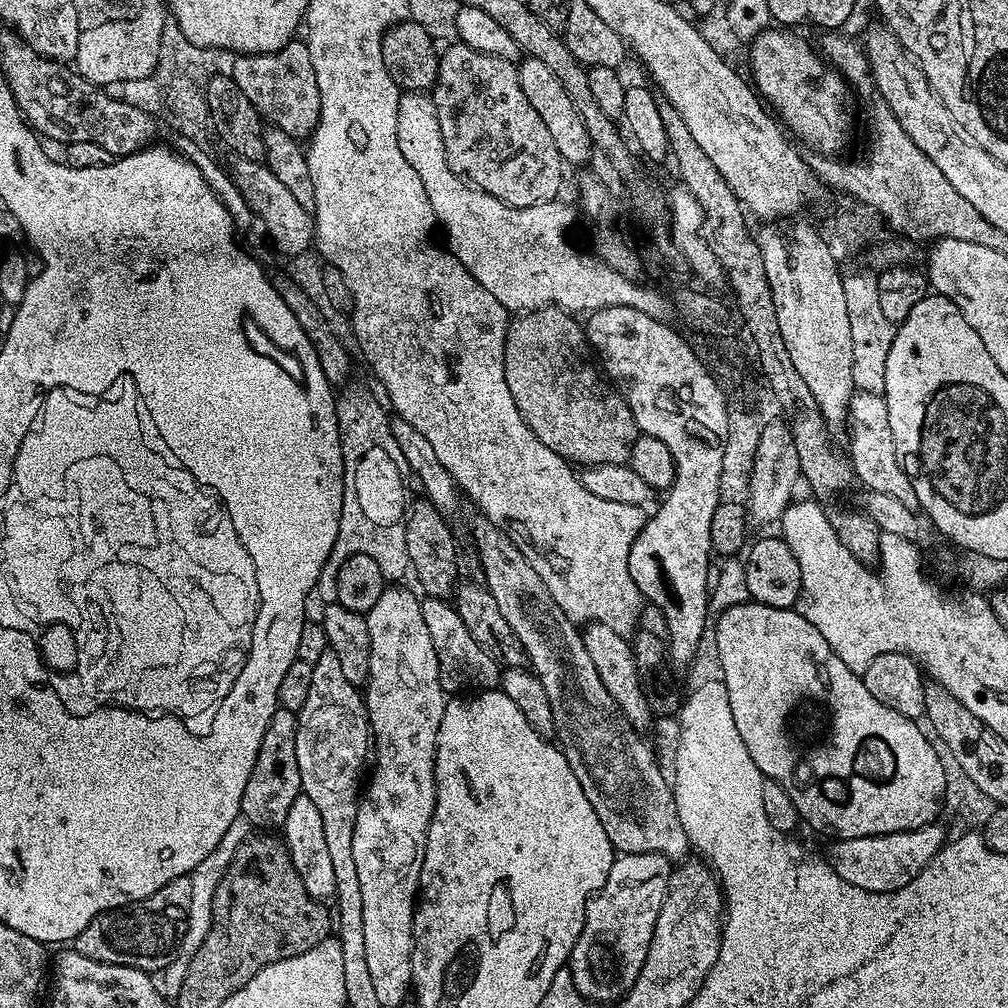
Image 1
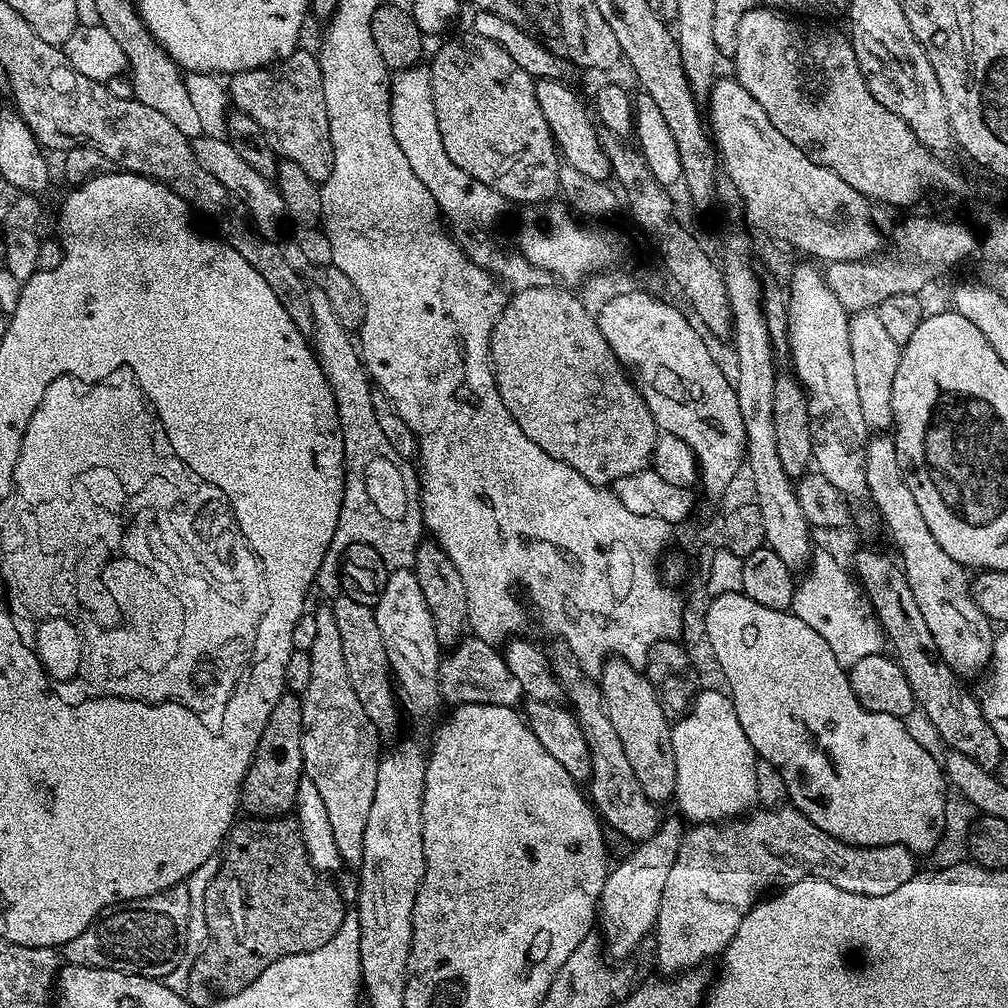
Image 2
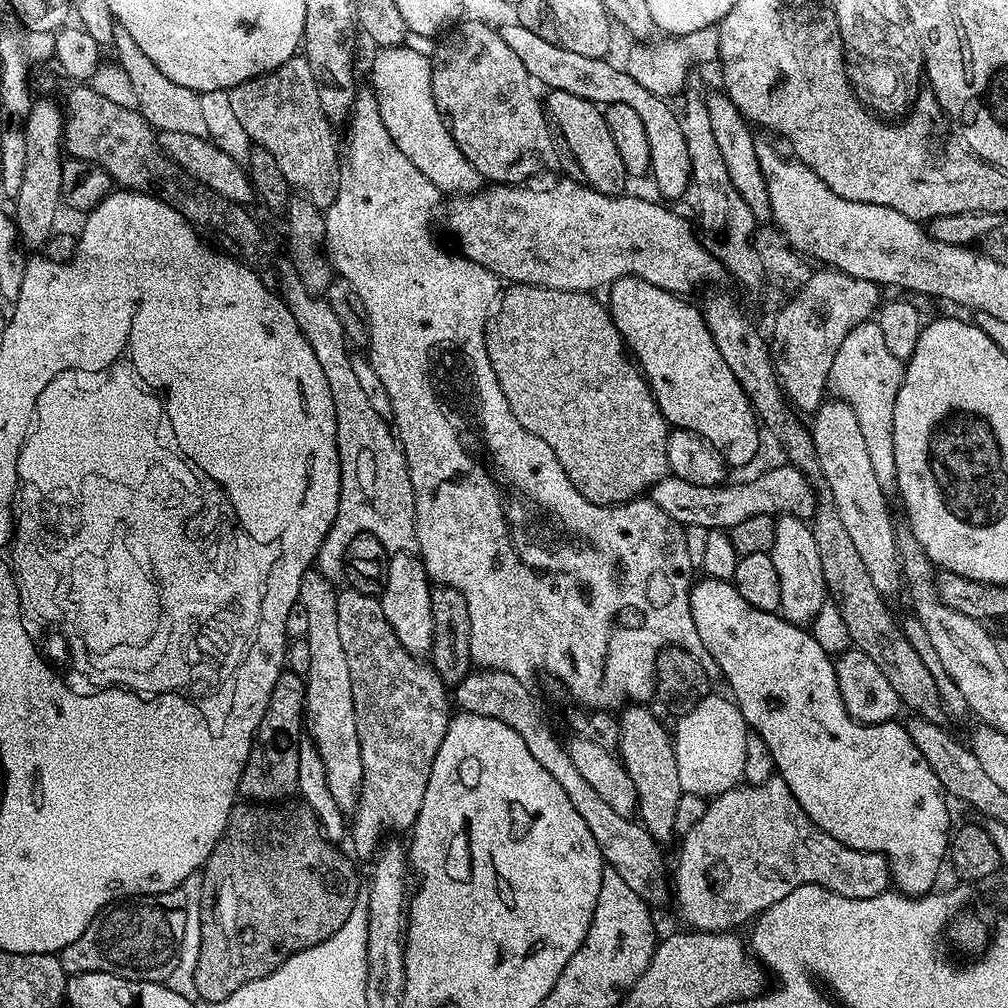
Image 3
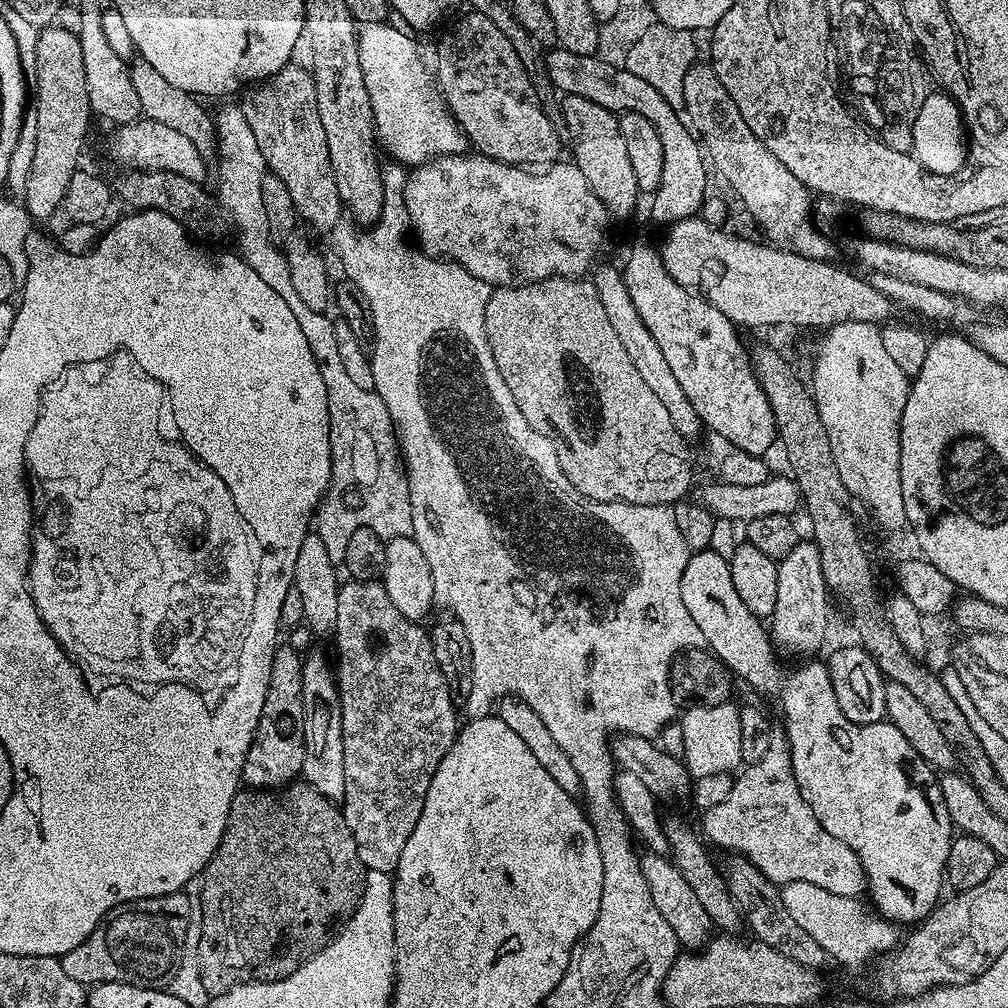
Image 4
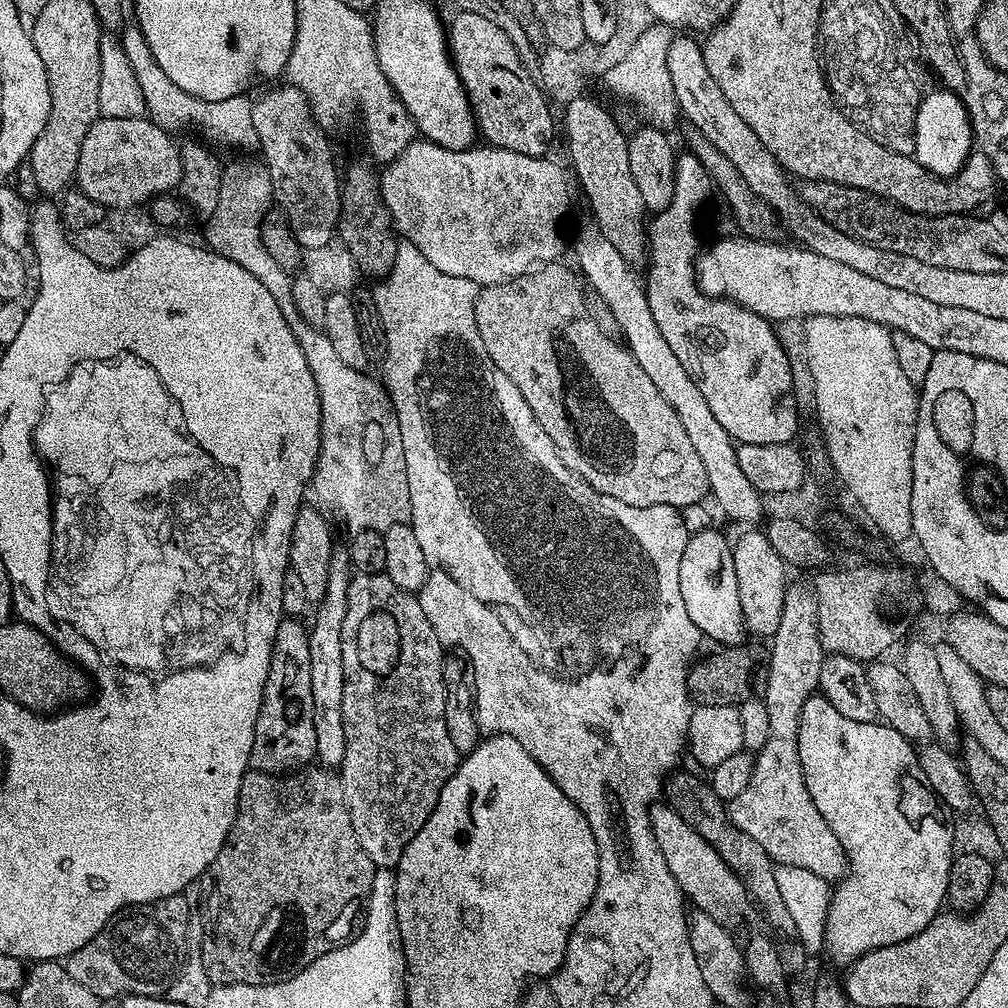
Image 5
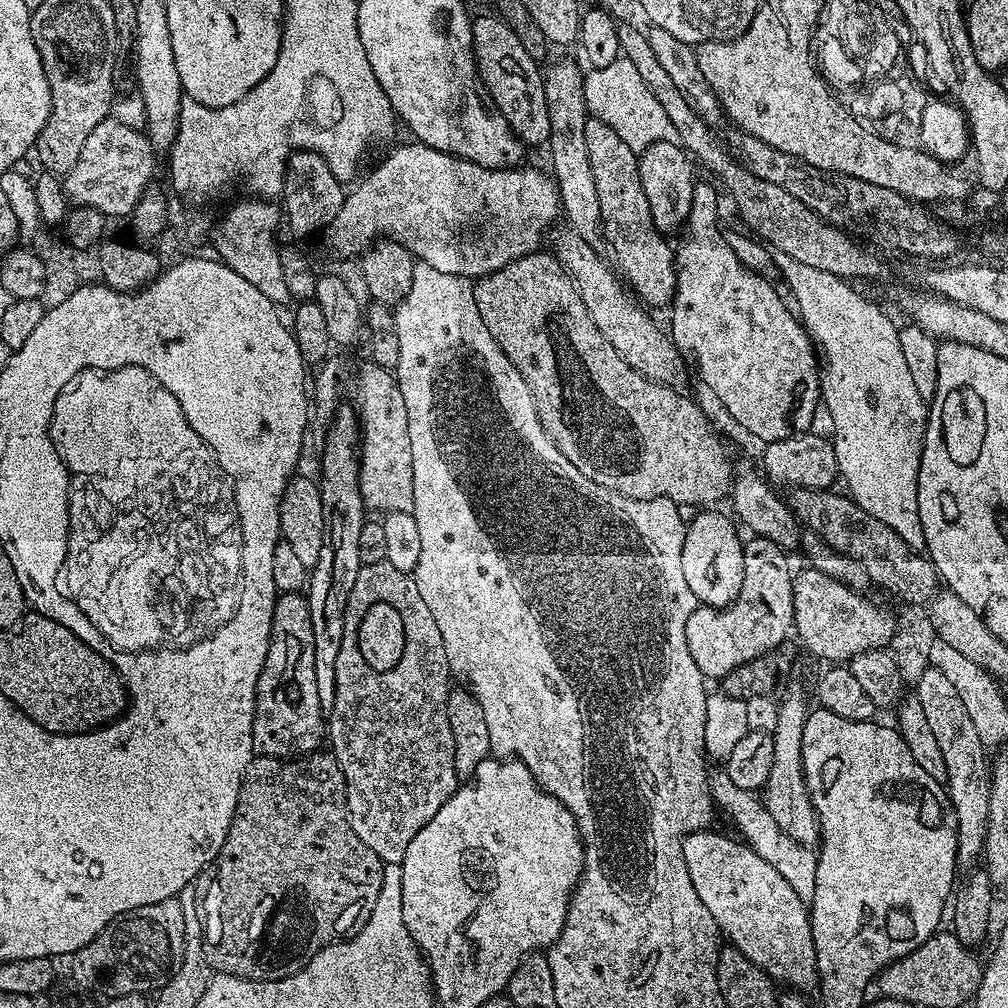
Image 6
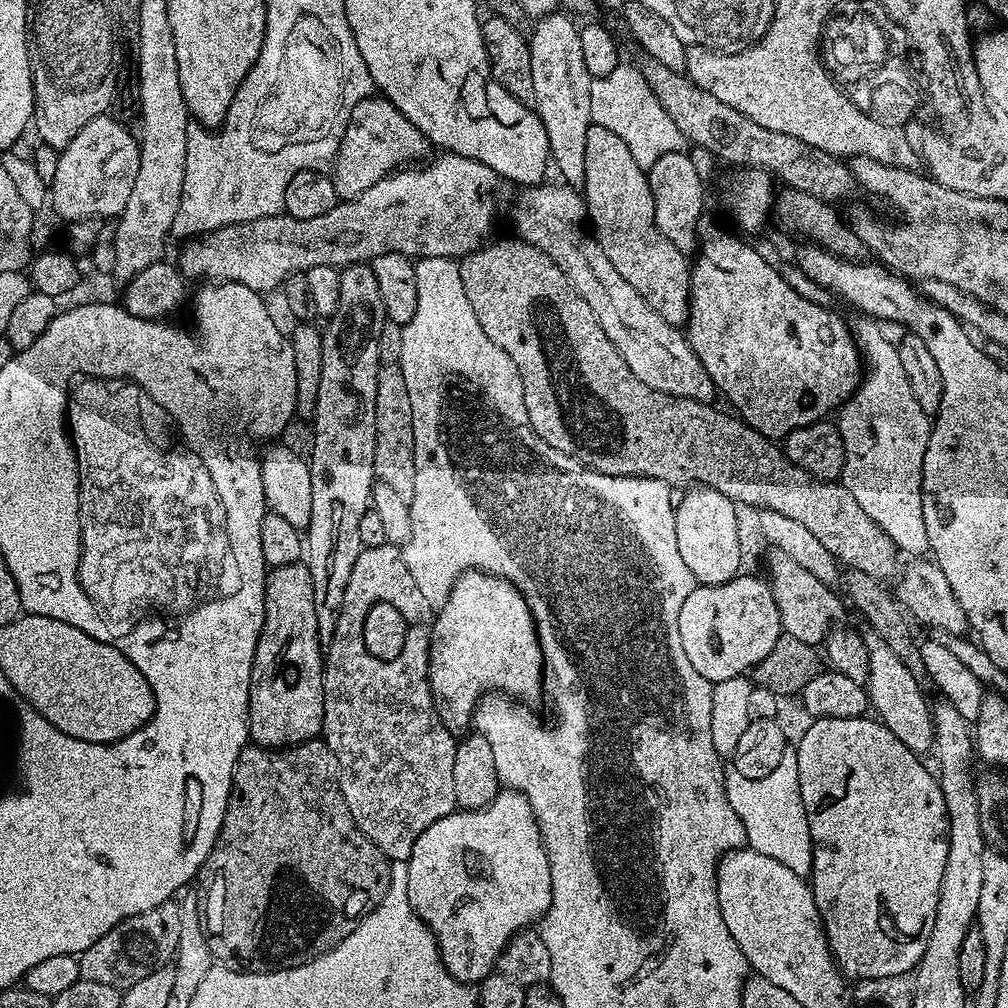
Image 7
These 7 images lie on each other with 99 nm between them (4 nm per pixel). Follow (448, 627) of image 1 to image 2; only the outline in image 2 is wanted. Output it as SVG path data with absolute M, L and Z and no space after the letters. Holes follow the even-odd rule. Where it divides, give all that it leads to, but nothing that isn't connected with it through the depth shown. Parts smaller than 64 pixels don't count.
M469 635L455 648L443 653L438 669L438 682L441 701L448 706L493 704L516 708L525 699L522 686L518 683L518 678L510 674L510 666L506 666L501 649L473 635Z

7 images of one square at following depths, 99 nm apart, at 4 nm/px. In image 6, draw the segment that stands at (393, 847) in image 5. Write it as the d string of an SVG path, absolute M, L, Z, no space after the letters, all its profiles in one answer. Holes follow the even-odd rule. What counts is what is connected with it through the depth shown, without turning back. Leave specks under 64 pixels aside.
M432 644L432 650L434 652L426 654L428 666L406 666L406 670L400 670L402 680L386 680L376 692L372 692L370 700L352 700L354 688L336 684L334 706L326 716L326 740L329 745L332 743L330 751L340 764L352 829L385 864L402 863L406 846L410 846L414 834L418 834L418 830L442 810L458 787L454 770L454 738L450 735L450 718L446 714L450 691L446 646L438 648L438 644Z

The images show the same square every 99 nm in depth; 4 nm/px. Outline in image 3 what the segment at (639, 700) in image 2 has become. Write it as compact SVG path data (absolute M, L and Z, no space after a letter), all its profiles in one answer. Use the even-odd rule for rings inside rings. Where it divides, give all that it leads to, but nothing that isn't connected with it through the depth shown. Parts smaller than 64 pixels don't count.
M629 703L618 716L620 740L617 744L619 759L634 782L637 815L644 828L659 844L666 844L676 836L675 815L681 798L681 782L675 743L671 733L664 728L647 705Z

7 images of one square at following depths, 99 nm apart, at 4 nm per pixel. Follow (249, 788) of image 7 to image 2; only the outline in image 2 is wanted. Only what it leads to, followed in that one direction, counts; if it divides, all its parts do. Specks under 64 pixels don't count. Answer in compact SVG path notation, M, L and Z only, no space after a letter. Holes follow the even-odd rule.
M240 818L233 823L228 830L228 835L222 845L222 855L220 856L220 869L218 874L214 874L214 882L210 882L210 886L206 890L206 898L204 899L204 913L206 914L206 926L208 927L208 940L204 944L204 949L198 954L198 958L192 964L190 970L190 978L188 979L187 998L193 1006L199 1005L200 996L212 996L211 998L223 998L233 996L235 992L240 992L250 982L254 982L258 978L258 974L262 974L262 970L266 970L266 966L270 966L274 962L278 962L287 956L294 954L302 954L310 950L318 950L318 946L326 946L326 942L330 942L330 938L334 938L334 934L338 934L338 930L344 921L346 905L340 897L340 892L331 884L331 879L325 878L317 873L312 867L306 854L306 846L300 837L300 829L297 828L295 819L292 818Z

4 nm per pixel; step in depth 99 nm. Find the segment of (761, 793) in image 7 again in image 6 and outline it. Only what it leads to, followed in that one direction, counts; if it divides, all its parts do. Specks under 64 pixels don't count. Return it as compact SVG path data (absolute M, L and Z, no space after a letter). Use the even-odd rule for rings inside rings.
M726 774L720 776L720 781L712 784L712 798L719 811L721 808L740 827L739 835L743 843L753 848L762 858L766 858L766 862L770 862L770 866L774 866L774 870L778 870L778 874L782 874L782 878L790 882L790 887L794 894L798 894L798 898L810 902L814 898L817 853L809 845L792 840L790 834L783 832L778 822L770 818L770 814L764 809L763 799L756 792L742 790L742 786L734 786L734 782L730 782Z

